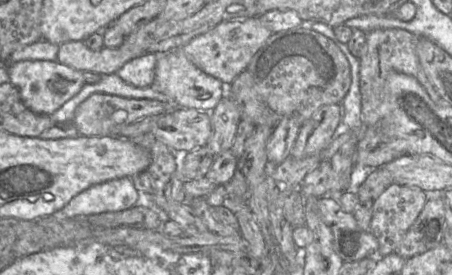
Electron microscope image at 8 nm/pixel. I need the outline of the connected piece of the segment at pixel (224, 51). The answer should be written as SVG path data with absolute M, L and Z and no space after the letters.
M258 17L235 19L220 23L208 32L197 36L181 50L201 71L230 85L243 72L253 56L273 33L262 25Z

